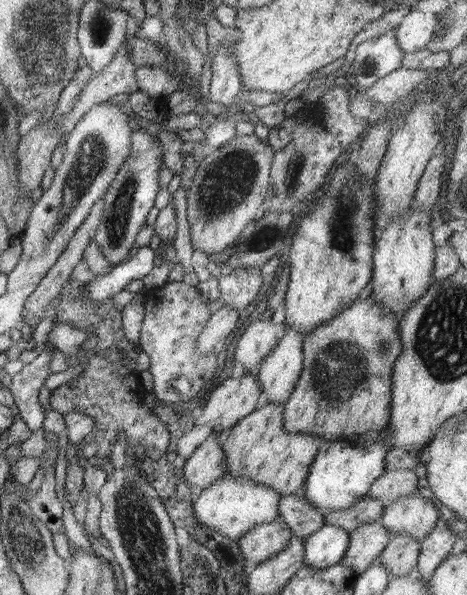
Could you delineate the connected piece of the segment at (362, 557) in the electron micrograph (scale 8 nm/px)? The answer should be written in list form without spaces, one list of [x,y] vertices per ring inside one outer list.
[[[370,521],[360,525],[349,533],[348,550],[340,563],[350,567],[352,573],[362,574],[376,562],[390,542],[392,534],[378,521]]]

